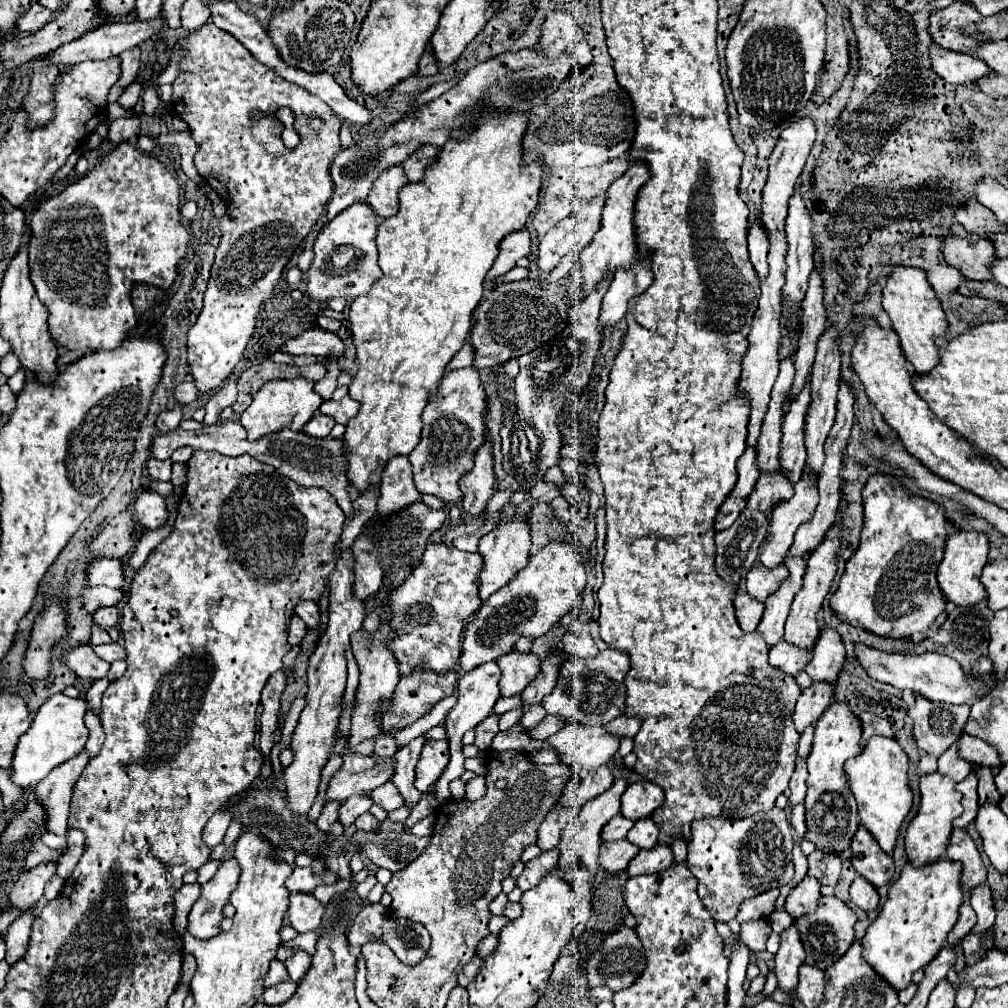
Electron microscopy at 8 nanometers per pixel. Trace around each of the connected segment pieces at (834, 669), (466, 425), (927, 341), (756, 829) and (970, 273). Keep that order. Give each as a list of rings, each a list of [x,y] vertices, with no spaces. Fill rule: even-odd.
[[[828,626],[822,628],[822,634],[816,642],[814,654],[810,664],[806,666],[806,674],[814,682],[828,682],[836,684],[838,672],[844,664],[844,644],[840,640],[840,634]]]
[[[468,366],[450,370],[442,376],[438,390],[428,398],[422,414],[422,440],[410,452],[408,460],[414,468],[414,482],[420,494],[434,494],[448,506],[462,500],[458,480],[474,462],[474,450],[484,442],[484,386],[478,378],[478,370]]]
[[[890,262],[892,272],[886,276],[886,286],[882,290],[882,308],[892,320],[892,328],[898,334],[904,356],[914,364],[916,372],[924,374],[938,364],[938,346],[936,338],[946,334],[948,322],[940,308],[940,302],[926,280],[926,272],[922,268]]]
[[[776,806],[768,812],[758,812],[742,820],[702,818],[692,822],[686,866],[698,880],[698,896],[712,914],[714,922],[734,920],[744,900],[788,884],[794,876],[794,864],[790,858],[792,846],[792,826],[788,814]],[[754,860],[760,860],[760,872]],[[756,880],[758,888],[752,886]]]
[[[968,234],[964,238],[946,236],[942,254],[944,260],[964,278],[990,280],[990,274],[986,274],[986,262],[990,262],[990,258],[996,258],[996,254],[988,238],[976,234]]]

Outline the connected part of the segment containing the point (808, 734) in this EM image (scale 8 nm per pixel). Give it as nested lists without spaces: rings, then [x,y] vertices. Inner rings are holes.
[[[808,726],[804,730],[804,734],[800,736],[800,742],[798,742],[798,748],[796,748],[796,758],[808,758],[808,752],[810,752],[810,746],[812,746],[812,730],[814,726]]]

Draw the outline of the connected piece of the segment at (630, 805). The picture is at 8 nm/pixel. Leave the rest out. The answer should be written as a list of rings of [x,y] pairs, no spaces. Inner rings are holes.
[[[648,780],[634,782],[626,788],[626,792],[620,798],[620,814],[636,822],[640,818],[648,818],[648,814],[662,806],[662,802],[664,790],[660,786]]]

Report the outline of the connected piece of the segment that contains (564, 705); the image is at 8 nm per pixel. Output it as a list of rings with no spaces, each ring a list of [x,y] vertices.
[[[610,648],[586,662],[566,658],[560,666],[560,676],[554,690],[542,700],[546,714],[560,716],[566,722],[578,722],[582,726],[604,726],[606,722],[622,716],[622,706],[626,698],[626,688],[622,686],[622,682],[628,672],[628,664],[630,658]]]

